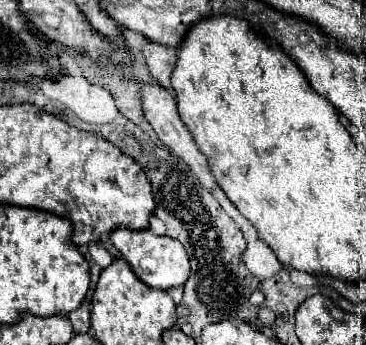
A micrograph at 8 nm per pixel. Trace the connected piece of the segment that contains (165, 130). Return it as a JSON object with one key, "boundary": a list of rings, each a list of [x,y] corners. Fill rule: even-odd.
{"boundary":[[[143,86],[143,110],[145,110],[145,118],[149,120],[149,124],[151,124],[153,130],[157,132],[159,140],[161,140],[173,154],[177,154],[183,162],[187,162],[187,166],[191,168],[191,172],[195,172],[195,176],[199,178],[201,186],[207,188],[207,190],[213,194],[213,192],[219,188],[219,184],[215,182],[215,176],[211,174],[207,156],[203,156],[203,152],[197,148],[197,144],[195,144],[191,132],[187,130],[187,126],[185,126],[183,120],[179,118],[175,98],[169,96],[167,90],[161,88],[161,86]]]}

